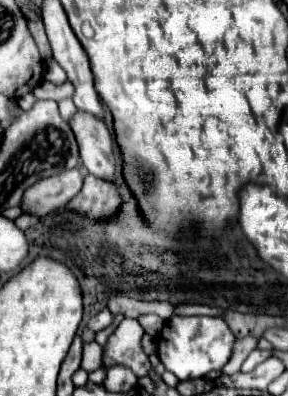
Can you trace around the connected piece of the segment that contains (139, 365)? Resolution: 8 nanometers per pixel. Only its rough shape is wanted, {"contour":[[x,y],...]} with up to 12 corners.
{"contour":[[122,319],[103,349],[103,366],[124,365],[136,377],[152,365],[136,319]]}

